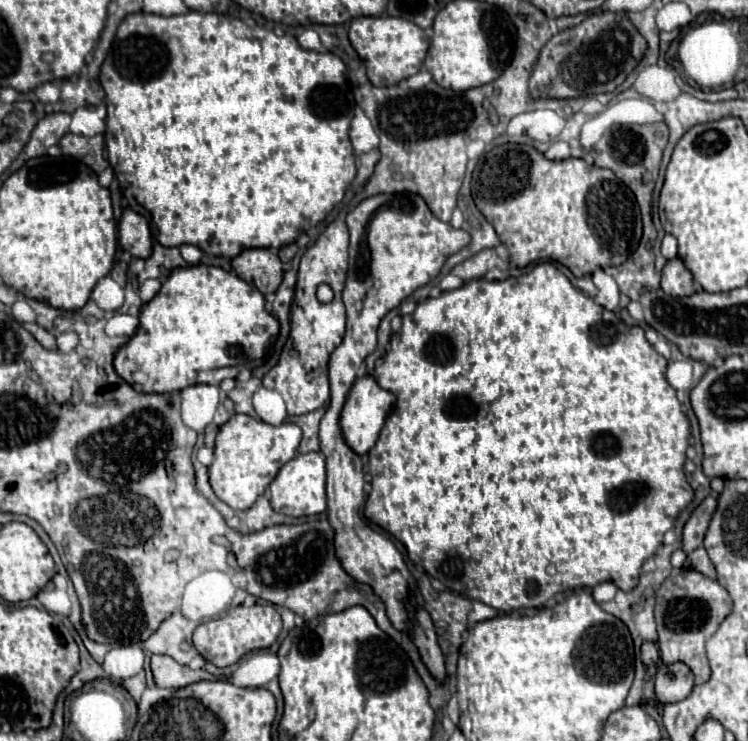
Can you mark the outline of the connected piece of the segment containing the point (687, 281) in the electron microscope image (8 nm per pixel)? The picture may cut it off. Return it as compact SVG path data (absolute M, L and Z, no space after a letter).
M680 258L668 260L664 270L662 270L662 290L670 296L688 296L694 294L692 288L694 280L690 270L682 264Z

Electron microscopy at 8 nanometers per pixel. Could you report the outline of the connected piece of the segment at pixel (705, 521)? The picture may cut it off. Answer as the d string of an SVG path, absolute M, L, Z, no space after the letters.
M708 496L690 514L690 518L688 518L688 522L684 524L684 530L682 530L682 550L684 552L692 552L698 546L702 546L714 510L716 510L716 496L714 498Z

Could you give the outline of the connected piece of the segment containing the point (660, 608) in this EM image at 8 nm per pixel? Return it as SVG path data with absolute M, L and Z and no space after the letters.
M682 570L676 578L668 578L656 592L656 624L658 624L658 650L664 664L684 662L692 674L694 684L704 684L710 678L710 666L704 644L718 630L720 622L730 614L732 600L728 592L708 576L696 570Z

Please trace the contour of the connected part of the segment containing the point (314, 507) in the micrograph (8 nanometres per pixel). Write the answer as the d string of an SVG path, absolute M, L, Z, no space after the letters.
M318 452L308 454L296 454L290 462L286 462L276 478L270 484L270 506L286 516L312 516L326 510L326 462L324 456Z

